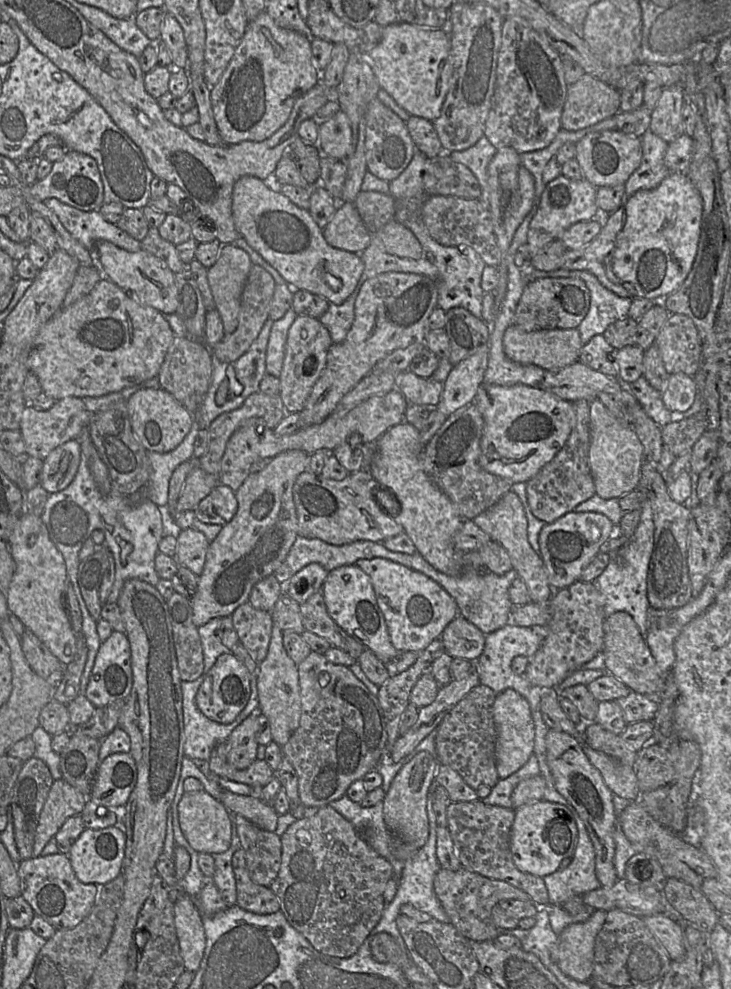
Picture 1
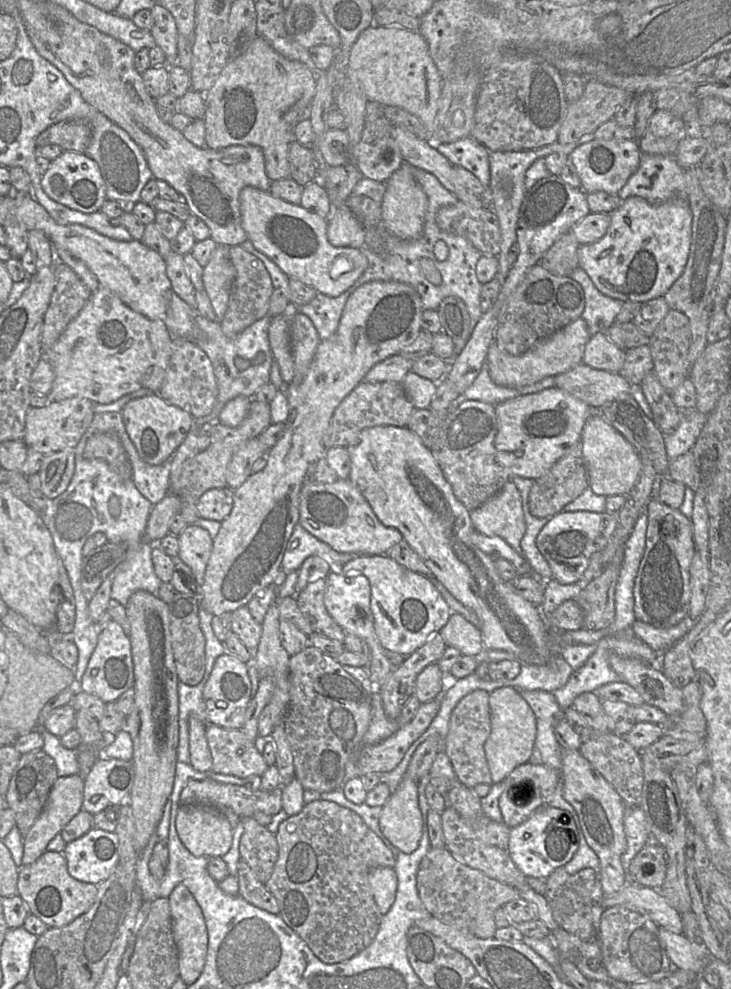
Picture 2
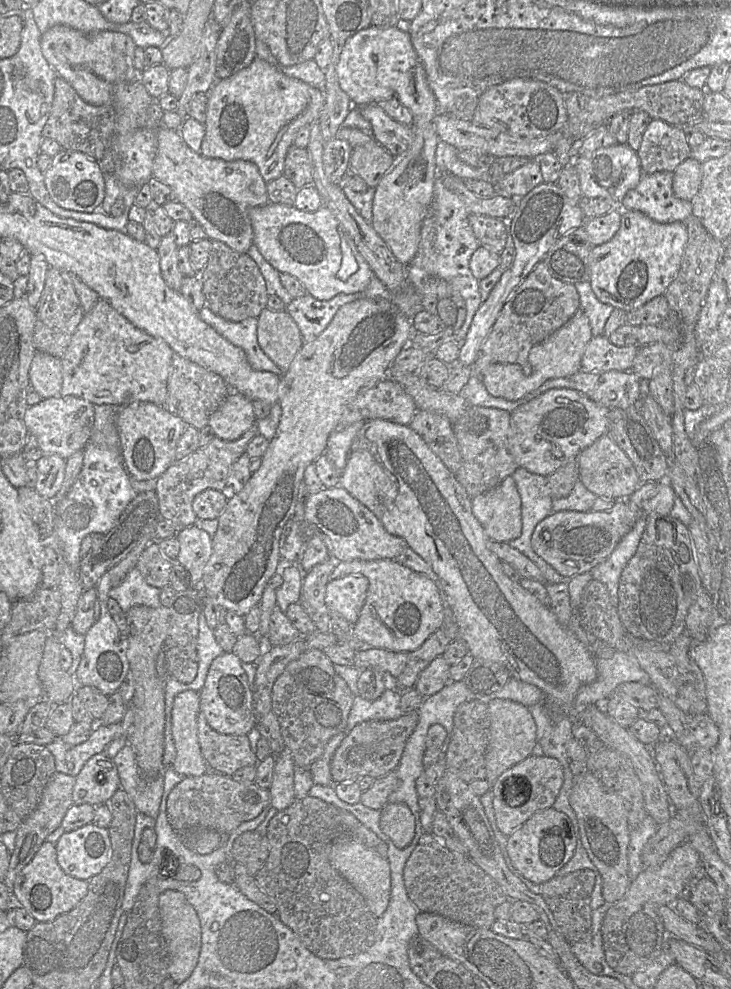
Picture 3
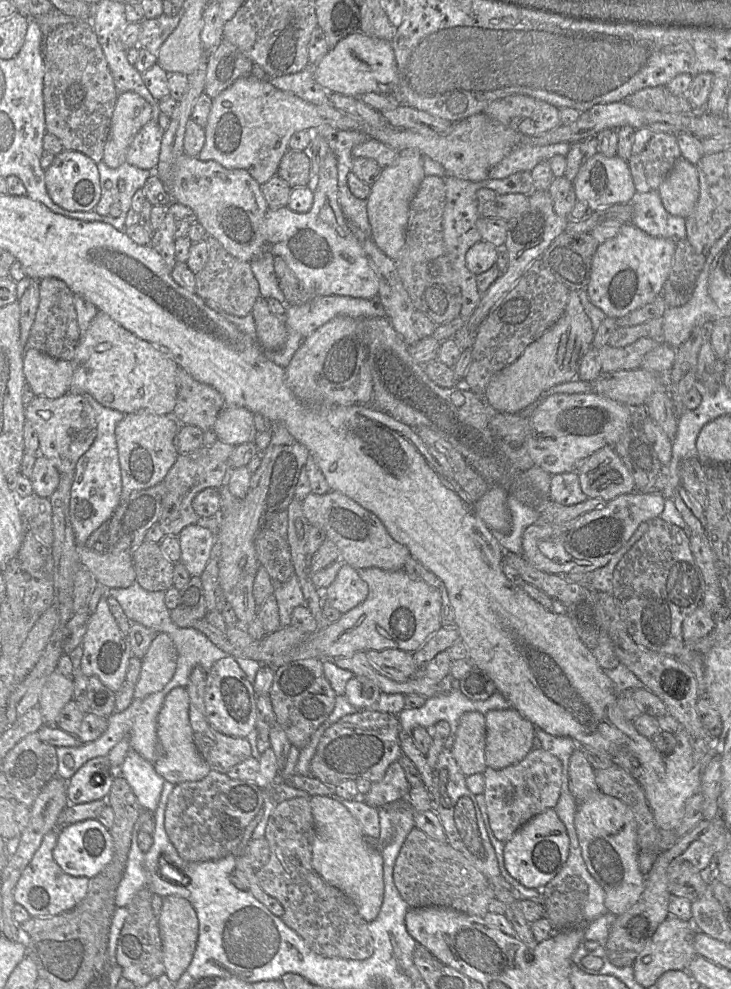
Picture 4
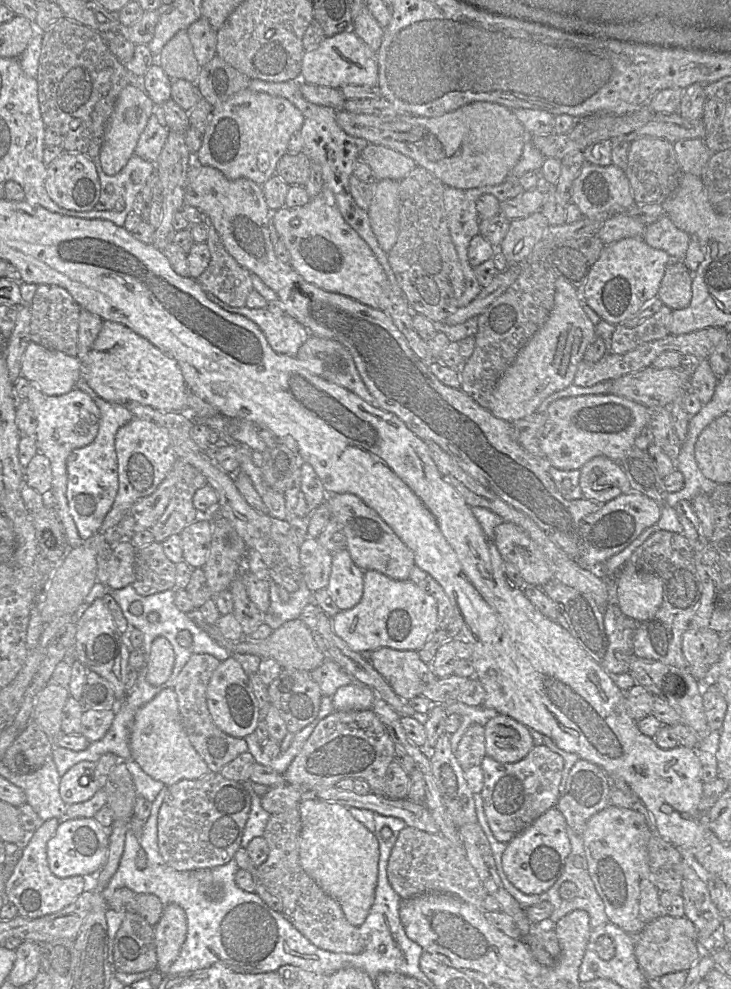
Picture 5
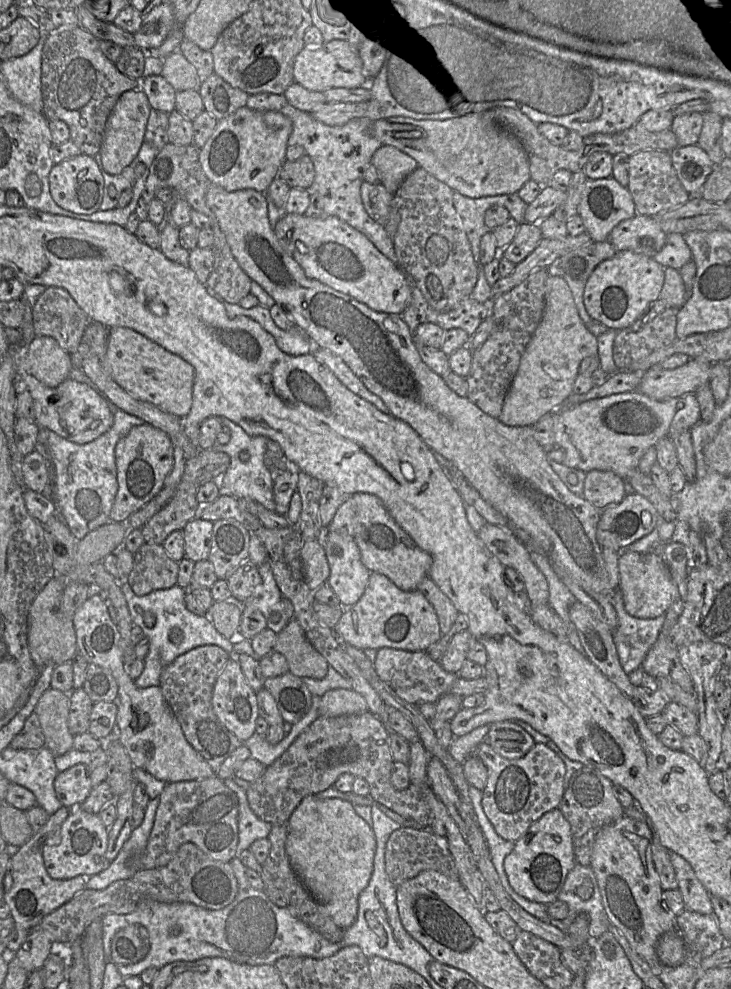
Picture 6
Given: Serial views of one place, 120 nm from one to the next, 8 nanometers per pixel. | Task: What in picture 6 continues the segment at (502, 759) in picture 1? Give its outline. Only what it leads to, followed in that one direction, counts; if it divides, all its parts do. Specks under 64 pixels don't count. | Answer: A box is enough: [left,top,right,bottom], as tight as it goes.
[486,721,536,760]

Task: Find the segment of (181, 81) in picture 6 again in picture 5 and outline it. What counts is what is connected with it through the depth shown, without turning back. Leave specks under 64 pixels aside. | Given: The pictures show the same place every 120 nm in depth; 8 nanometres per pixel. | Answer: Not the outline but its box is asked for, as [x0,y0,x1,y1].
[156,30,201,83]

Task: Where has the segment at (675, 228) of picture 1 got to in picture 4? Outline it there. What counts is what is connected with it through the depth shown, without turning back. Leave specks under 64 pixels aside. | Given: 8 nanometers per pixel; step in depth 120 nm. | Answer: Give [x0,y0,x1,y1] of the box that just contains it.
[586,223,676,319]

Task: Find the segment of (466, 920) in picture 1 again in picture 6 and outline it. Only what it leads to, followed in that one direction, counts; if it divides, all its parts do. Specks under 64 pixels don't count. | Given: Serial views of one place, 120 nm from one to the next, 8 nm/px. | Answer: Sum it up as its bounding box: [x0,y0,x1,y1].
[385,826,458,887]

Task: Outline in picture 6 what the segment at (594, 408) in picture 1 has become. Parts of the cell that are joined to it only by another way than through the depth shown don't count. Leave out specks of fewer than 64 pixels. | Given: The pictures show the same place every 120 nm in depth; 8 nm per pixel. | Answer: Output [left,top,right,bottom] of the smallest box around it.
[583,470,626,510]

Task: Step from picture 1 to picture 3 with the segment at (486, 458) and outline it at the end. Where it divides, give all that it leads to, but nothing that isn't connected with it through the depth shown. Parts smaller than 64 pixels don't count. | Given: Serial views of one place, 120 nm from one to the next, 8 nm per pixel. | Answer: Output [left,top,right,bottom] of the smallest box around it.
[509,388,609,477]

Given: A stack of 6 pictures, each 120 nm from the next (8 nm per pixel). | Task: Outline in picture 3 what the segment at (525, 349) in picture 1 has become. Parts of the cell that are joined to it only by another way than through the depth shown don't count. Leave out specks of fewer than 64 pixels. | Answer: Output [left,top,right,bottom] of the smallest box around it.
[482,308,592,401]

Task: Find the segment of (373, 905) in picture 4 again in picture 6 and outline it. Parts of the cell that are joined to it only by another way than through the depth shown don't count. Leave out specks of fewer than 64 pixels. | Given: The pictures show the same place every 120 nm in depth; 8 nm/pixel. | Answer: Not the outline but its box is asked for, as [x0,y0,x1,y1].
[286,794,376,929]

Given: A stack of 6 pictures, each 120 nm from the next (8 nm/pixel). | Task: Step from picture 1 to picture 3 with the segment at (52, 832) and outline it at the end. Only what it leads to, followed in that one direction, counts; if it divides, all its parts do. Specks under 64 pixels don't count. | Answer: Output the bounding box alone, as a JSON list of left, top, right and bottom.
[4,772,76,889]

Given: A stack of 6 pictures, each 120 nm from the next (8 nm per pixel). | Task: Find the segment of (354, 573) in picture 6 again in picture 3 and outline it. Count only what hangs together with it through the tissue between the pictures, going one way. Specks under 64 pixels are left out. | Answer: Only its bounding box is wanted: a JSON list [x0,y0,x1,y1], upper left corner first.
[325,574,369,624]

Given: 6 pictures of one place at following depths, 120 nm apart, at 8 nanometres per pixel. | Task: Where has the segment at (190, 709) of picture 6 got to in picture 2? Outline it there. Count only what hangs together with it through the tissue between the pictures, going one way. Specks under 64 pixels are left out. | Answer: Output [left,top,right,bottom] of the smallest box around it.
[206,723,268,779]

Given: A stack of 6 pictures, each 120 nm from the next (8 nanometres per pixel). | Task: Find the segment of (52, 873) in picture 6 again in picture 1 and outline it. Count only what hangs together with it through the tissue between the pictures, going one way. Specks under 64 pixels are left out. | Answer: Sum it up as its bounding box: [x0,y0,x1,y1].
[67,825,126,885]

